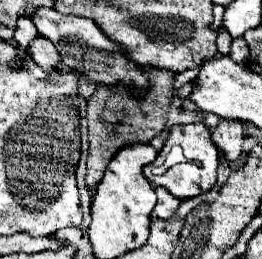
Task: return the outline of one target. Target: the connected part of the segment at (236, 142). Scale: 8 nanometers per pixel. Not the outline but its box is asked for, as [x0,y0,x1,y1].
[212,119,244,161]

